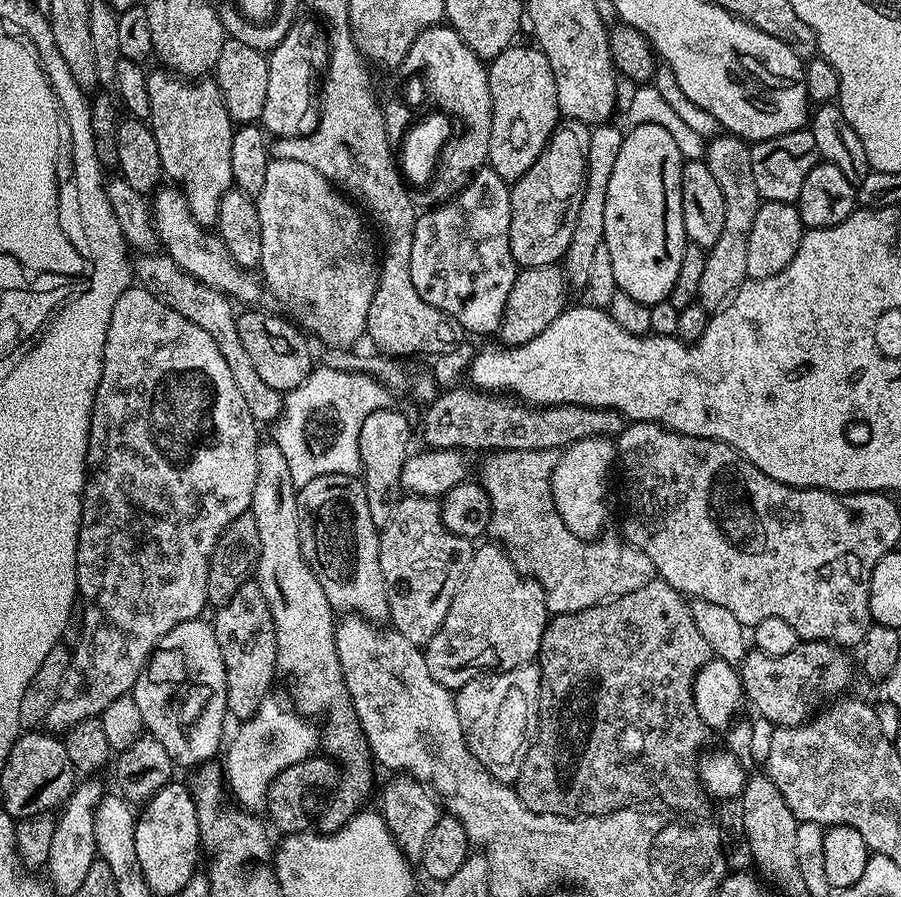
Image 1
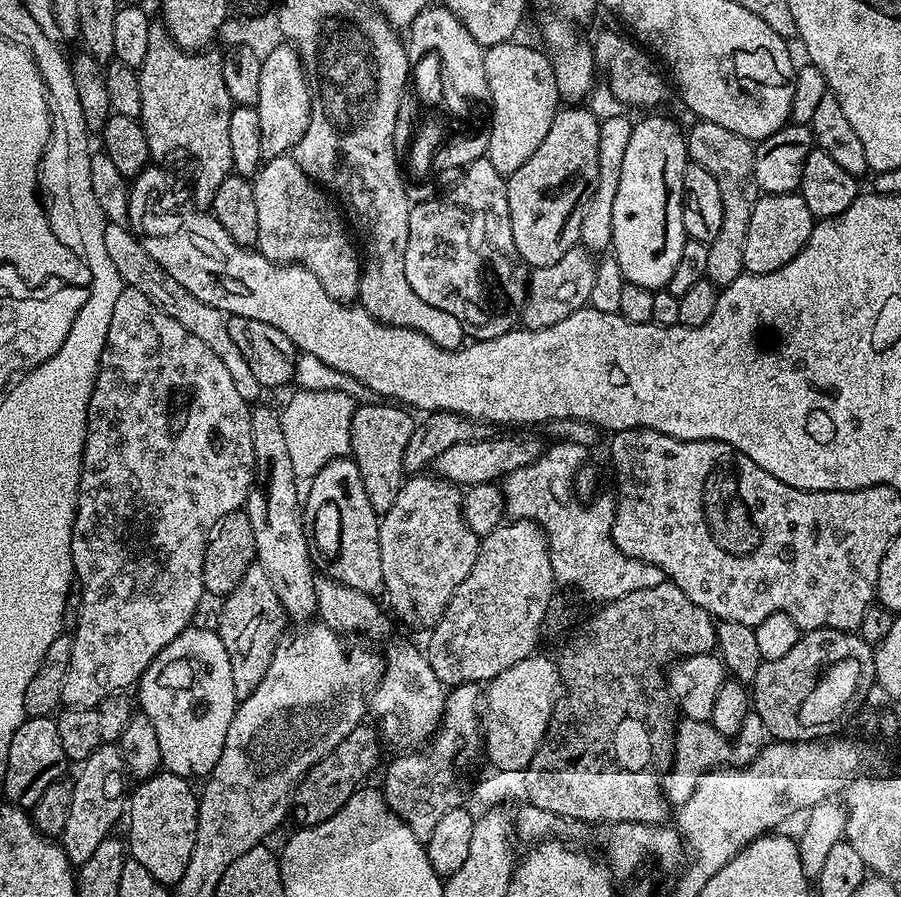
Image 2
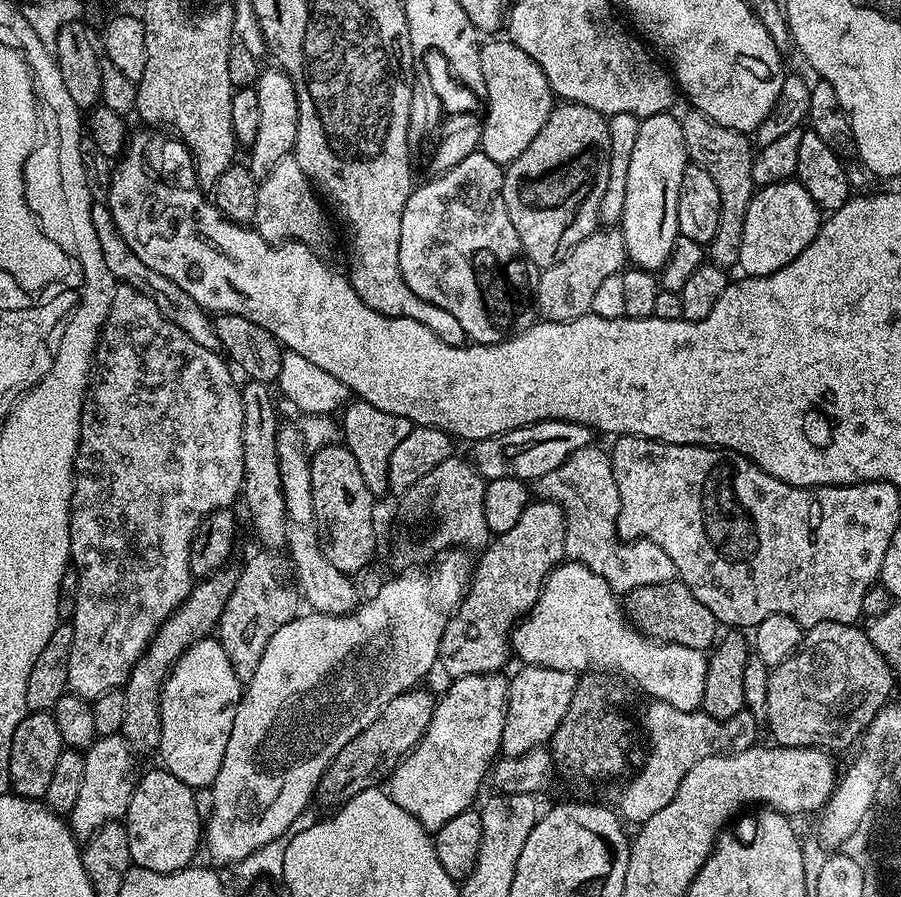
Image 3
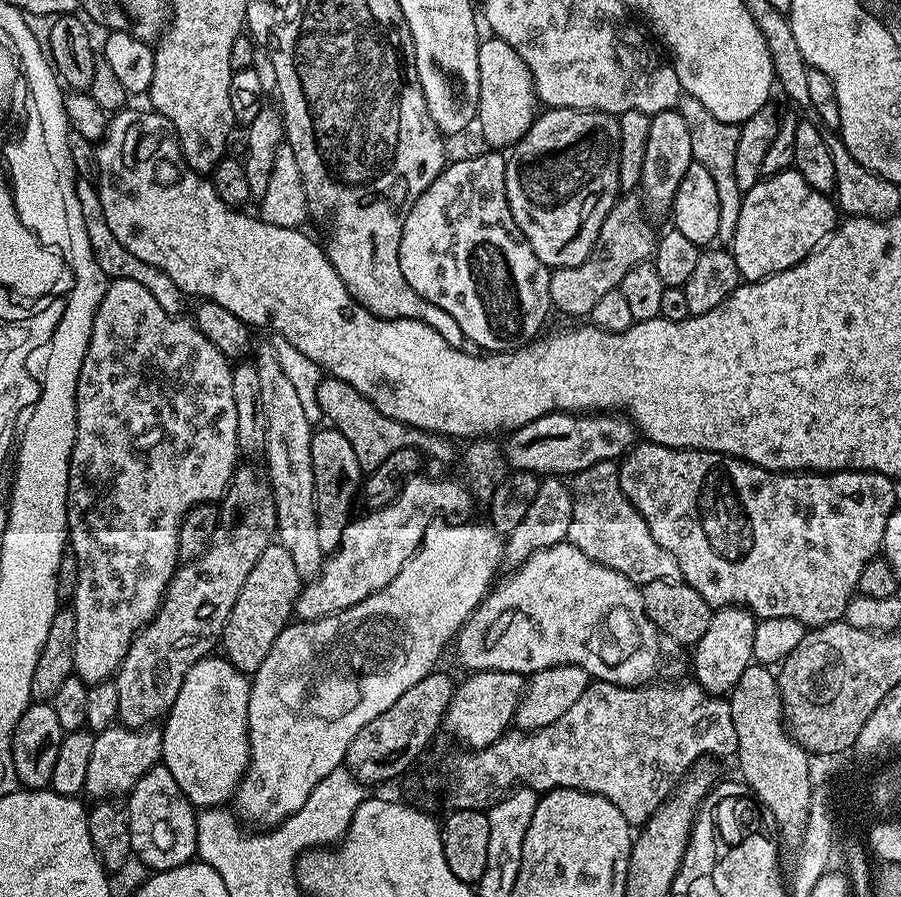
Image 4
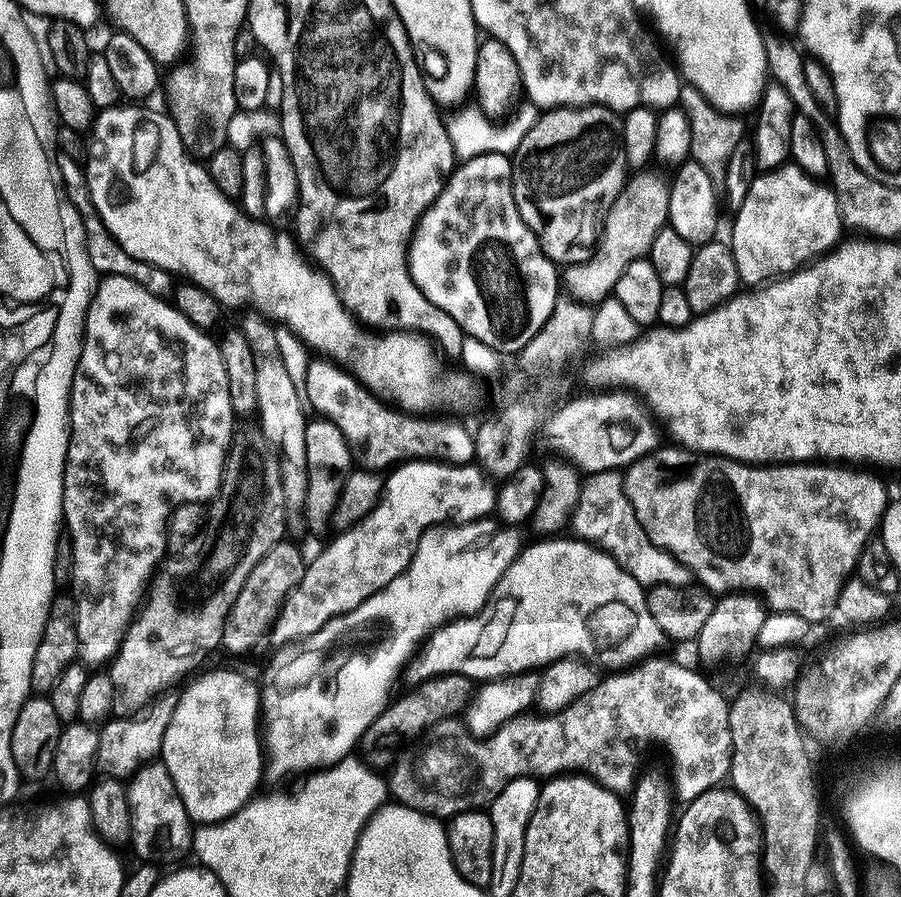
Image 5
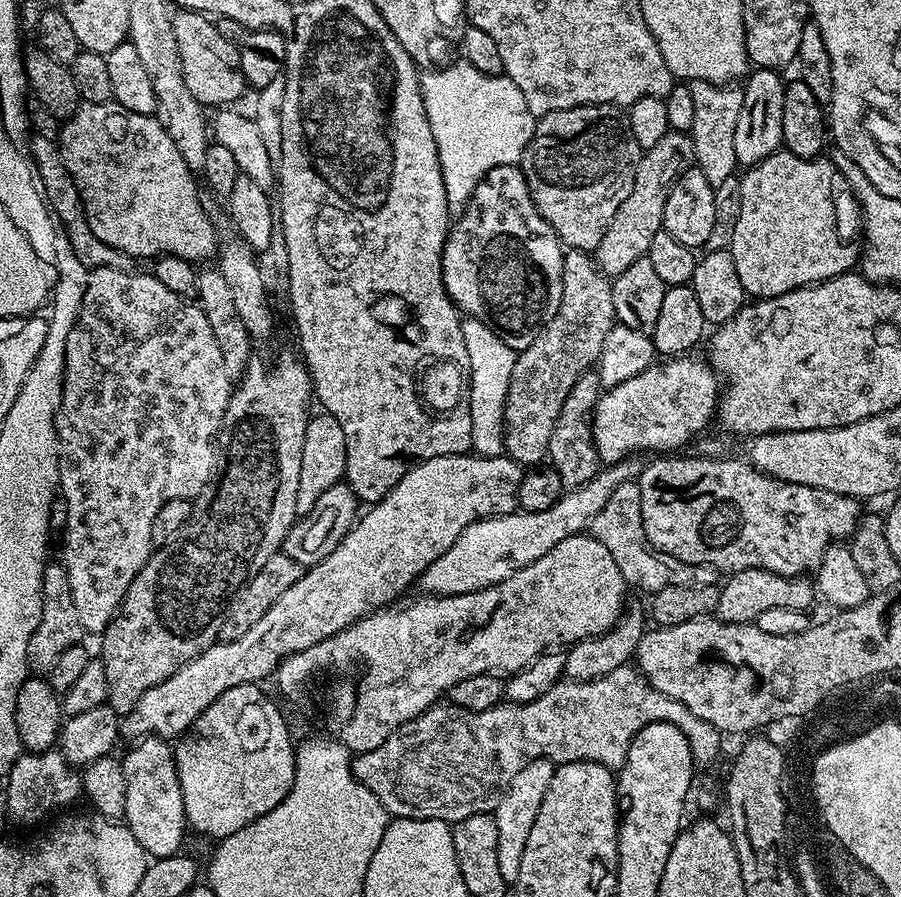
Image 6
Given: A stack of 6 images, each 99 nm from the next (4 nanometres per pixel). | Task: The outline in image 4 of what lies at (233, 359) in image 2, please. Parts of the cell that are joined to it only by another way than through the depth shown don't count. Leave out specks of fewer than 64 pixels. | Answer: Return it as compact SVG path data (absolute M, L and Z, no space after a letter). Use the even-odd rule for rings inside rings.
M88 178L77 179L76 193L78 194L78 206L82 206L82 218L86 218L86 234L90 234L90 246L94 246L94 258L98 258L98 266L102 266L104 273L112 280L133 280L146 286L146 290L150 290L150 294L154 294L154 302L158 302L158 306L162 306L162 310L166 310L166 314L176 316L183 313L180 311L184 308L186 293L162 270L134 258L134 254L130 254L130 250L126 250L126 246L122 246L122 242L118 242L118 238L114 238L114 234L110 230L110 226L106 226L106 218L102 214L102 202L97 185Z

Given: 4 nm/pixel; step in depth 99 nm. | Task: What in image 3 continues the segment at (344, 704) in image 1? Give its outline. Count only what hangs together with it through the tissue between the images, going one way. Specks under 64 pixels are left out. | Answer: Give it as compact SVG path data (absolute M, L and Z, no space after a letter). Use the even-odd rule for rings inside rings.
M248 380L240 388L242 398L242 452L244 454L244 486L242 504L252 515L252 528L268 550L283 549L286 538L286 504L283 501L282 479L279 473L277 435L282 422L276 418L276 404L272 401L272 388L257 380Z

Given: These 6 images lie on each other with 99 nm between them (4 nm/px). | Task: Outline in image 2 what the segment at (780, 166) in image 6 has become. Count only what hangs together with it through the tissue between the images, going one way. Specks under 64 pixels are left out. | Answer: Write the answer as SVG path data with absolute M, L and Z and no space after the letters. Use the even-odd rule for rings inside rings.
M783 192L777 196L771 194L761 195L759 202L754 206L754 214L750 214L750 230L746 230L746 254L744 255L744 267L749 273L773 272L786 262L790 262L804 248L804 244L810 238L814 217L810 206L796 192Z

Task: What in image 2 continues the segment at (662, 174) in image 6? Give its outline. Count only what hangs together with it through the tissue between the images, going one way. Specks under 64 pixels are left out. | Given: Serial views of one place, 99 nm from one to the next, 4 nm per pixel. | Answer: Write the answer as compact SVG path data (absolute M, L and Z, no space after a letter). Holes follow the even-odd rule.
M583 247L571 248L558 262L533 271L526 280L526 295L522 309L525 329L549 328L562 318L570 318L578 309L585 307L590 298L590 286L594 286L597 261Z

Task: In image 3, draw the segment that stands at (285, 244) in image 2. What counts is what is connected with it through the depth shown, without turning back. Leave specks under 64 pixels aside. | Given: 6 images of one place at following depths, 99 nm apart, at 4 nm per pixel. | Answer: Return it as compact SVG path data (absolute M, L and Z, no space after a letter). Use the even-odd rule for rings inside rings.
M295 155L282 158L282 162L278 162L278 166L270 170L270 174L263 176L259 185L254 230L262 239L270 244L296 240L299 244L309 246L317 246L316 244L323 242L324 208L320 205L321 197L314 191L314 185L302 166L298 166Z

